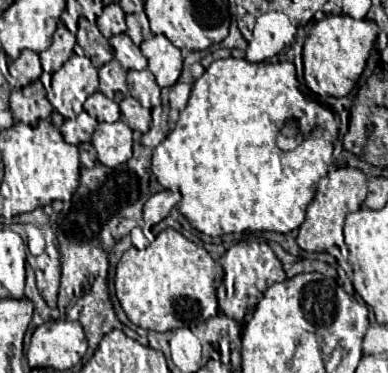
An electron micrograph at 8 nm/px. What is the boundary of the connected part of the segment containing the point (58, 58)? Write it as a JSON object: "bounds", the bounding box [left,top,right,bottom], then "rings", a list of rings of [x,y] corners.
{"bounds":[39,23,75,73],"rings":[[[59,23],[57,31],[53,35],[51,47],[39,53],[43,71],[47,71],[47,73],[59,71],[61,65],[73,55],[73,47],[75,47],[75,35],[69,29],[65,29],[63,23]]]}

